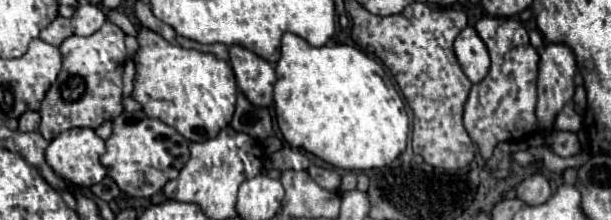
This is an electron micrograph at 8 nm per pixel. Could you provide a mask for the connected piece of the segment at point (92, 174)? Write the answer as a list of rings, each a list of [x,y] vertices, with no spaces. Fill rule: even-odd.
[[[74,128],[62,132],[58,138],[54,138],[46,148],[46,162],[48,166],[60,176],[62,180],[68,180],[80,188],[90,188],[98,184],[106,176],[106,168],[100,164],[100,156],[106,152],[104,140],[90,128]]]

